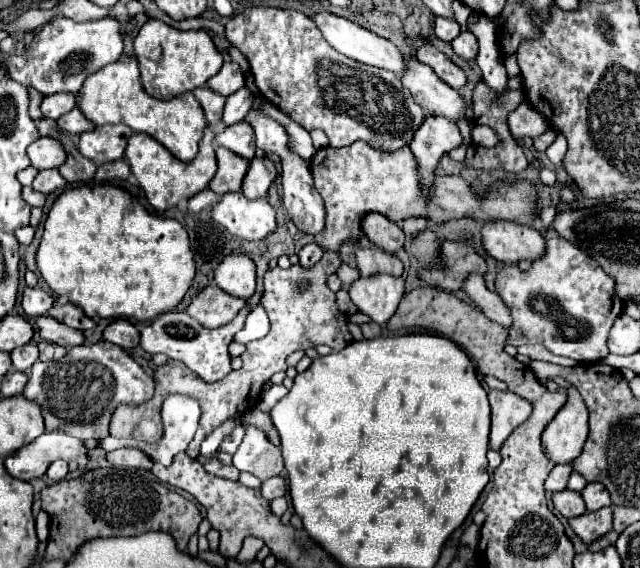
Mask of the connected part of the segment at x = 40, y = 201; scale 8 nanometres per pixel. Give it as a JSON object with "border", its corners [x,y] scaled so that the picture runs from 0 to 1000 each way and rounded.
{"border":[[[41,327],[38,335],[34,335],[34,345],[38,345],[38,352],[47,359],[47,363],[69,363],[69,356],[72,356],[72,345],[66,342],[66,338],[56,338],[50,327]]]}

